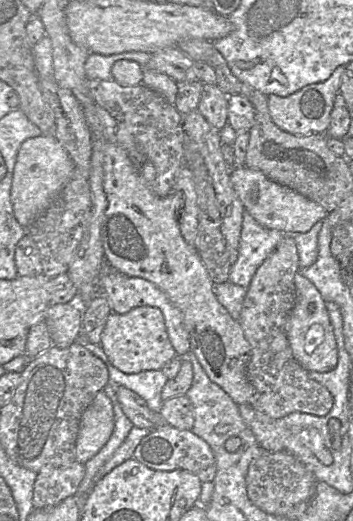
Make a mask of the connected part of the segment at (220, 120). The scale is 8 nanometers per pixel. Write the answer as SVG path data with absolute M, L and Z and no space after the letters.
M204 84L201 92L198 111L220 131L228 123L228 96L217 84Z

